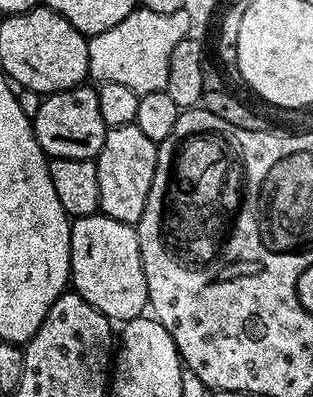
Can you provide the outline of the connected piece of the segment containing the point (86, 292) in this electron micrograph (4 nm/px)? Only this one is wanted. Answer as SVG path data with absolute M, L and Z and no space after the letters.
M103 213L76 219L72 223L70 283L75 294L94 305L94 309L101 311L107 319L127 321L141 318L148 307L148 290L135 226L114 221Z

